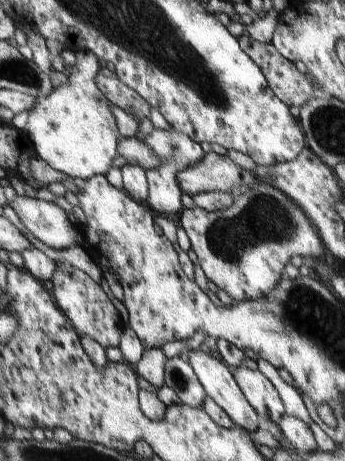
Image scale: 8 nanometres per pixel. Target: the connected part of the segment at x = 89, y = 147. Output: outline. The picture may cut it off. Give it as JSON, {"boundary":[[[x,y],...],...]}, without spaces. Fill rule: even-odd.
{"boundary":[[[78,51],[76,53],[76,65],[72,67],[72,73],[68,75],[70,83],[66,85],[54,85],[52,93],[36,101],[34,107],[28,111],[26,125],[22,133],[30,139],[34,153],[52,169],[64,173],[70,177],[90,179],[94,175],[104,175],[110,167],[110,161],[114,159],[114,147],[118,147],[116,141],[116,127],[112,113],[106,105],[108,99],[98,91],[94,77],[98,75],[98,57],[92,51]]]}

